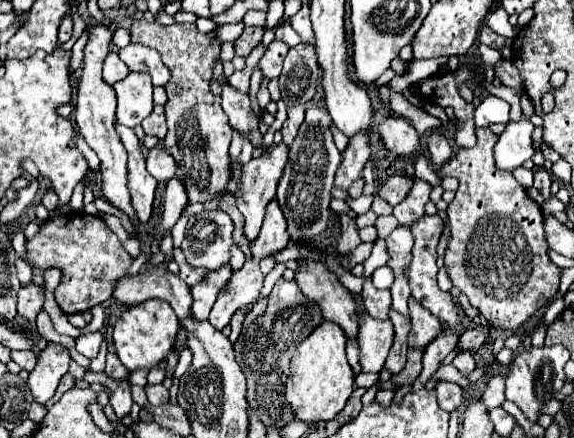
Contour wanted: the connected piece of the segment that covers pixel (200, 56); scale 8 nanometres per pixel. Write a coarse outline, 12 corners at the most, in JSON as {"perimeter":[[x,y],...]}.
{"perimeter":[[134,20],[158,50],[176,178],[192,204],[228,194],[232,128],[210,92],[220,42]]}

